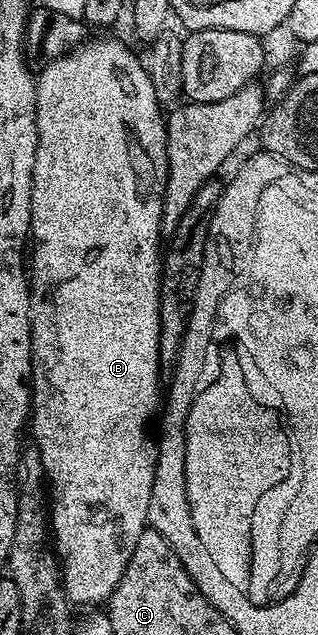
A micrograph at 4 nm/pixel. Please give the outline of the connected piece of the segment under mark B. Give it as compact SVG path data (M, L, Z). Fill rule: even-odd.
M90 38L90 39L87 39L87 40L86 40L86 41L85 41L85 42L83 42L83 43L81 43L81 44L79 44L79 45L78 45L78 47L76 47L76 48L73 48L73 49L71 49L71 50L70 50L70 51L67 51L67 52L66 52L66 53L65 53L65 55L62 55L62 56L58 56L58 57L56 57L56 58L55 58L55 59L54 59L54 60L52 60L52 61L50 61L50 62L49 62L49 63L47 63L47 64L46 64L46 65L45 65L45 67L43 67L43 68L42 68L42 69L44 69L44 70L43 70L43 72L42 72L42 73L41 73L41 72L40 72L40 71L39 71L39 72L38 72L38 73L37 73L37 76L36 76L36 130L37 130L37 131L38 131L38 141L37 141L37 142L36 142L36 158L35 158L35 159L34 159L34 165L33 165L33 166L32 166L32 194L31 194L31 195L30 195L30 235L31 235L31 237L32 237L32 251L31 251L31 252L30 252L30 253L29 253L29 256L28 256L28 279L29 279L29 281L30 281L30 337L31 337L31 338L32 338L32 354L31 354L31 355L30 355L30 375L31 375L31 377L32 377L32 399L31 399L31 401L30 401L30 415L29 415L29 417L28 417L28 428L29 428L29 431L31 431L31 430L32 430L32 431L34 431L34 444L35 444L35 445L34 445L34 444L33 444L33 447L34 447L34 448L35 448L35 449L36 449L36 451L37 451L37 453L38 453L38 457L39 457L39 458L40 458L40 459L41 459L41 460L42 460L42 470L43 470L43 473L44 473L44 476L45 476L45 479L46 479L46 480L47 480L47 481L48 481L48 492L49 492L49 495L50 495L50 496L51 496L51 497L52 497L52 511L51 511L51 512L50 512L50 513L49 513L49 516L48 516L48 527L49 527L49 529L50 529L50 531L51 531L51 533L52 533L52 547L53 547L53 549L54 549L54 551L55 551L55 553L56 553L56 555L57 555L57 558L58 558L58 563L59 563L59 565L60 565L60 571L61 571L61 573L62 573L62 588L63 588L63 590L65 590L65 591L66 591L66 598L67 598L67 600L69 600L69 601L70 601L70 603L71 603L71 605L74 605L74 606L78 606L78 604L94 604L94 605L90 605L90 606L98 606L98 605L101 605L101 604L98 604L98 603L100 603L100 602L101 602L101 600L102 600L102 603L103 603L103 602L106 602L106 601L109 601L109 598L110 598L110 595L112 595L112 594L113 594L113 593L114 593L114 587L116 587L116 585L117 585L117 584L118 584L118 583L119 583L119 582L120 582L120 578L121 578L121 577L122 577L122 575L123 575L123 574L124 574L124 570L125 570L125 569L126 569L126 567L127 567L127 566L128 566L128 562L129 562L129 561L130 561L130 559L131 559L131 558L132 558L132 550L136 550L136 542L140 542L140 534L141 534L141 533L142 533L142 532L145 532L145 531L147 531L147 528L148 528L148 525L147 525L147 522L146 522L146 519L147 519L147 518L148 518L148 497L150 497L150 496L151 496L151 495L152 495L152 474L156 474L156 454L157 454L157 453L158 453L158 446L157 446L157 443L156 443L156 440L155 440L155 437L154 437L154 436L153 436L153 435L152 435L152 432L151 432L151 436L150 436L150 419L152 419L152 418L153 418L153 416L154 416L154 419L155 419L155 416L156 416L156 413L157 413L157 412L158 412L158 411L159 411L159 408L160 408L160 388L159 388L159 392L158 392L158 375L160 375L160 369L159 369L159 367L158 367L158 351L159 351L159 350L160 350L160 282L161 282L161 281L162 281L162 258L163 258L163 255L164 255L164 240L163 240L163 236L164 236L164 233L163 233L163 231L162 231L162 226L161 226L161 208L162 208L162 195L163 195L163 194L164 194L164 188L165 188L165 178L166 178L166 171L167 171L167 170L168 170L168 154L167 154L167 153L166 153L166 121L167 121L167 117L166 117L166 116L165 116L165 115L164 115L164 112L163 112L163 109L162 109L162 108L161 108L161 107L160 107L160 105L159 105L159 103L158 103L158 100L157 100L157 96L156 96L156 91L155 91L155 90L153 90L153 84L152 84L152 78L151 78L151 77L150 77L150 73L149 73L149 71L148 71L148 68L147 68L147 65L146 65L146 64L145 64L145 63L143 63L143 62L142 62L142 64L141 64L141 62L140 62L140 61L138 61L138 56L137 56L137 54L136 54L136 53L134 53L134 52L133 52L133 50L132 50L132 49L130 49L130 48L125 48L125 46L124 46L124 45L122 45L122 44L121 44L121 42L120 42L120 41L118 41L118 40L91 40L91 38Z

